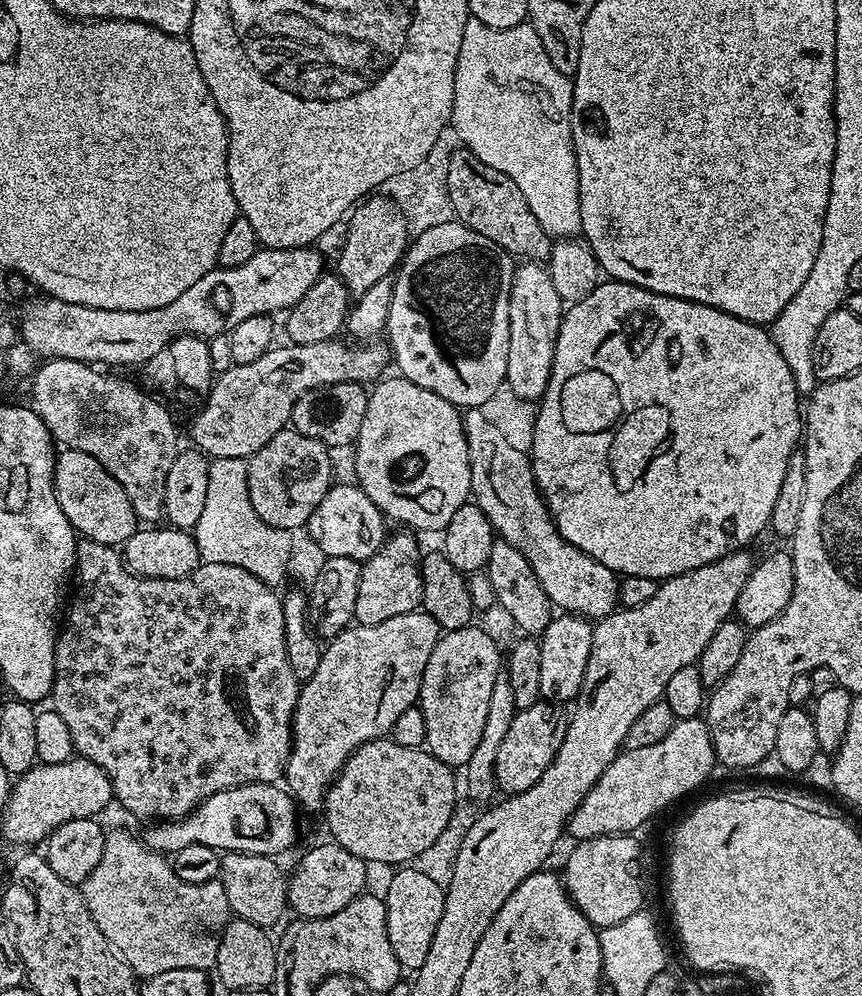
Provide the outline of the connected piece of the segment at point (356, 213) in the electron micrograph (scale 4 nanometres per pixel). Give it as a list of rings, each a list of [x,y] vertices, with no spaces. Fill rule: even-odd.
[[[372,194],[360,201],[347,217],[348,233],[344,236],[344,249],[335,271],[343,280],[349,293],[359,298],[374,282],[392,276],[404,258],[410,243],[410,220],[400,213],[401,205],[391,196]]]

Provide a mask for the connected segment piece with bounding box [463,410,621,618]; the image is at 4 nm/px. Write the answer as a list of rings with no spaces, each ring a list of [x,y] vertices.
[[[468,410],[463,413],[464,433],[468,442],[470,454],[470,478],[472,479],[471,495],[486,518],[492,523],[499,539],[510,542],[532,564],[534,574],[537,575],[546,594],[557,609],[568,614],[575,614],[585,618],[603,618],[617,611],[620,604],[620,583],[617,573],[610,571],[602,562],[587,556],[578,546],[566,540],[556,528],[556,522],[540,494],[540,487],[536,484],[536,475],[532,472],[532,462],[529,453],[514,450],[506,442],[506,435],[486,418],[480,410]]]

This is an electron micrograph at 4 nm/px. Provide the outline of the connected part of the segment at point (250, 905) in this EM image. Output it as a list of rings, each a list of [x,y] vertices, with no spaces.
[[[225,852],[220,861],[219,881],[224,884],[233,917],[254,922],[265,930],[280,920],[288,908],[288,882],[286,872],[270,856],[255,856],[245,852]]]

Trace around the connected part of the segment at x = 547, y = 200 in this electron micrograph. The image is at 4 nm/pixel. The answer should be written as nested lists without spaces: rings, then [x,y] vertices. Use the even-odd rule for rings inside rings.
[[[475,18],[469,19],[464,28],[464,37],[460,47],[460,57],[456,63],[456,77],[454,78],[454,106],[452,107],[451,127],[456,127],[456,136],[459,143],[477,155],[482,162],[492,166],[495,170],[504,171],[518,184],[526,196],[530,209],[542,228],[553,238],[572,238],[580,232],[580,179],[578,178],[578,166],[576,165],[576,151],[572,141],[572,89],[573,81],[563,76],[550,62],[550,54],[542,46],[542,38],[532,29],[531,23],[517,22],[510,28],[491,28]]]

